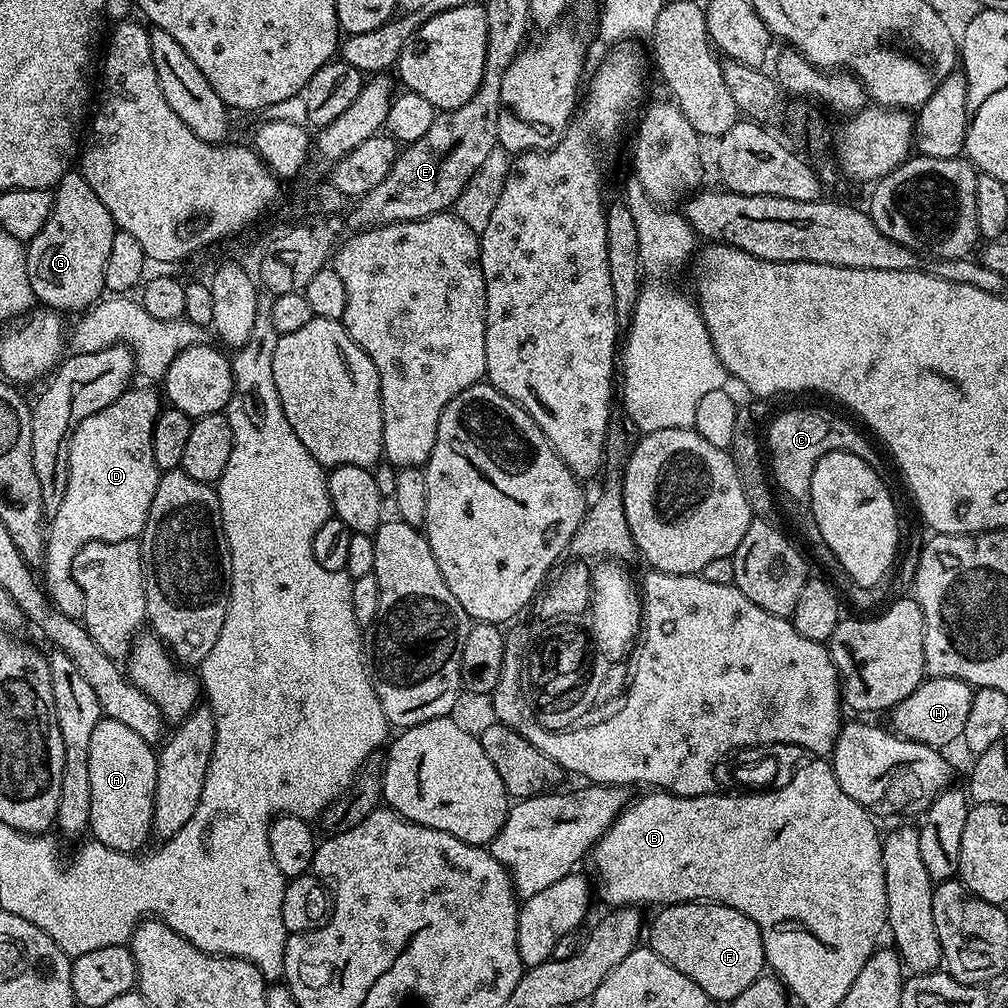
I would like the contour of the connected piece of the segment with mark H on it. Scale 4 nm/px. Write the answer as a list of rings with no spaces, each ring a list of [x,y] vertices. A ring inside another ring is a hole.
[[[933,676],[925,678],[910,694],[891,709],[891,727],[906,740],[913,740],[919,744],[928,744],[937,750],[947,749],[947,744],[959,741],[964,735],[966,717],[970,714],[972,705],[973,685],[967,680],[958,678],[942,678]]]

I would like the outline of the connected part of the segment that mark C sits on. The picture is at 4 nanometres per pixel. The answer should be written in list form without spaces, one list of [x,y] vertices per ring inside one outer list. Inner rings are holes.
[[[792,408],[782,413],[769,426],[768,444],[766,440],[766,456],[770,461],[770,476],[775,487],[780,487],[790,499],[804,502],[810,494],[814,466],[818,466],[827,452],[849,452],[858,454],[858,458],[863,460],[875,461],[876,452],[864,441],[865,433],[851,419],[848,420],[832,412],[819,412],[816,408]]]

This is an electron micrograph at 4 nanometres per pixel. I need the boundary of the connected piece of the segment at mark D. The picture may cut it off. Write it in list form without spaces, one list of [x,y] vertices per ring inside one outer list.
[[[129,387],[127,392],[110,402],[110,406],[98,410],[98,414],[90,414],[90,418],[86,418],[73,430],[68,441],[68,485],[58,510],[51,513],[50,523],[46,528],[42,565],[42,586],[48,599],[63,616],[80,618],[84,615],[86,602],[82,598],[82,586],[78,586],[78,582],[74,582],[72,577],[72,563],[78,550],[95,540],[122,542],[137,539],[146,526],[150,502],[154,502],[154,490],[162,473],[154,462],[152,431],[162,400],[150,389],[136,387]]]

